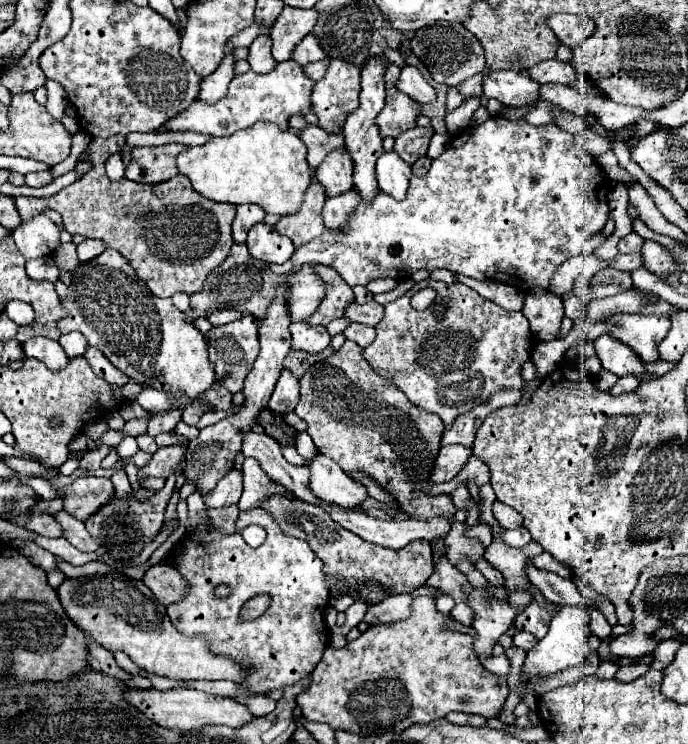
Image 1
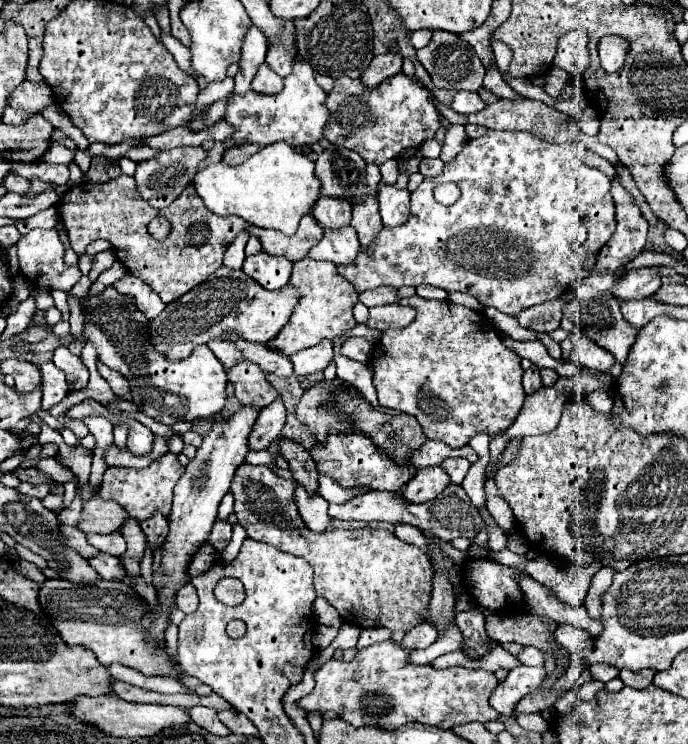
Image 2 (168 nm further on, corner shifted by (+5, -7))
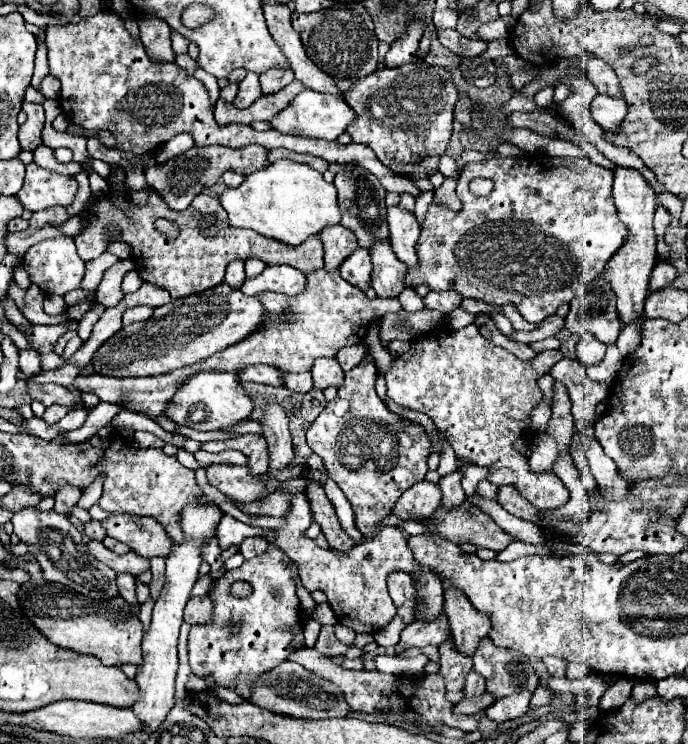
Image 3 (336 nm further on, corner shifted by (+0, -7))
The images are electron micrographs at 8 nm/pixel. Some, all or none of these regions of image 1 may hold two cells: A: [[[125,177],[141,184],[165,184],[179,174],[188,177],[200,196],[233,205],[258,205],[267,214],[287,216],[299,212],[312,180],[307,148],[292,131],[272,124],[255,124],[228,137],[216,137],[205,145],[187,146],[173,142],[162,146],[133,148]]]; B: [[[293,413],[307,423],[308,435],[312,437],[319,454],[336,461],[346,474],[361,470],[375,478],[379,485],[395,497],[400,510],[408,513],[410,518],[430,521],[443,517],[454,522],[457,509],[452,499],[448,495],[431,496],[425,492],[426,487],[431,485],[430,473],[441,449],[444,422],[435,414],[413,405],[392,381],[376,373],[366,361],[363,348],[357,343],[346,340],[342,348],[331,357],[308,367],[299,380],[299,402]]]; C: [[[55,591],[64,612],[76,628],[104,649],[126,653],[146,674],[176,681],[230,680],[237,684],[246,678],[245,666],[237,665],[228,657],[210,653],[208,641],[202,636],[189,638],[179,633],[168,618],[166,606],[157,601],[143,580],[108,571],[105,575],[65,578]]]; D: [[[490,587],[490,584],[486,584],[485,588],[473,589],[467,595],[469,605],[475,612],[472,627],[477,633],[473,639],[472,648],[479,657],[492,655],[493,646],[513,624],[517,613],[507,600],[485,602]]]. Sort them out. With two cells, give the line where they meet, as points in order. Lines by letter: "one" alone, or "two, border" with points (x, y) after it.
A: two, border (188, 146), (175, 159), (179, 173)
B: one
C: one
D: one

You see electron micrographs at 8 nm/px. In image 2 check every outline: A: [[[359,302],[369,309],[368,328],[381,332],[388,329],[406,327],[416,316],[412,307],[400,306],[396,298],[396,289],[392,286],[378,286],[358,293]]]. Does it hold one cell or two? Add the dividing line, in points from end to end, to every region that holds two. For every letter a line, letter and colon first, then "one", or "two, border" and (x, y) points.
A: two, border (396, 302), (375, 305), (369, 310)

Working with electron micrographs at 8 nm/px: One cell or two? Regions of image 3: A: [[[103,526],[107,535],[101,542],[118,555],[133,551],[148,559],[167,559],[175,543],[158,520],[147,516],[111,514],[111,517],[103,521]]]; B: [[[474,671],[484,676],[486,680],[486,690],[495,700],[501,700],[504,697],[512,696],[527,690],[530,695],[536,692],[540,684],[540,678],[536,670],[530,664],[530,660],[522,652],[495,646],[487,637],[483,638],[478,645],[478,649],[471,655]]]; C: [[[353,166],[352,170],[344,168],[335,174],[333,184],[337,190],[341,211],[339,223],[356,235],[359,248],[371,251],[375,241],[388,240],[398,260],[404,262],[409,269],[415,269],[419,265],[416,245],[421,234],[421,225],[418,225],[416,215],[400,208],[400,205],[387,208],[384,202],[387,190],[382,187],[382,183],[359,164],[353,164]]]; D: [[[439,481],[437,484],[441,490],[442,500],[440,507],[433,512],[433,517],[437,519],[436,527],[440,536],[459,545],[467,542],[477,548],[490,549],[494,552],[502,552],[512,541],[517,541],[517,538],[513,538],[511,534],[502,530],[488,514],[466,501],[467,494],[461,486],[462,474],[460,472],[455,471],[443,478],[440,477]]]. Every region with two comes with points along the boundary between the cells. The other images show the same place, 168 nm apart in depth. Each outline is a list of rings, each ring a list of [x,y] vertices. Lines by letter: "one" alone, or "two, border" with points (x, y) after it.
A: two, border (106, 535), (110, 535), (123, 542), (131, 550)
B: one
C: two, border (387, 208), (386, 219), (389, 240)
D: two, border (465, 501), (451, 510), (443, 510), (440, 506)

